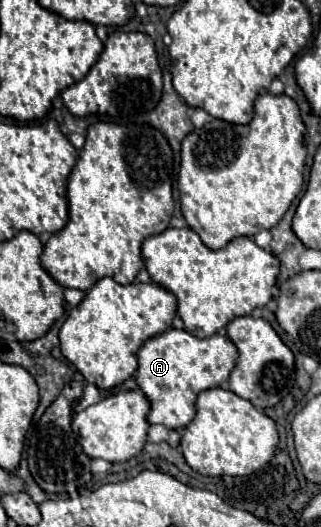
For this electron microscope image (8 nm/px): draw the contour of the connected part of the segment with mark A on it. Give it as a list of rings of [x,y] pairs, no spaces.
[[[172,329],[148,339],[138,351],[138,373],[136,383],[140,391],[150,401],[150,411],[146,421],[150,425],[164,425],[166,429],[182,431],[196,415],[194,401],[200,391],[222,387],[228,381],[230,371],[238,359],[234,343],[216,333],[206,339],[198,339],[184,329]]]

